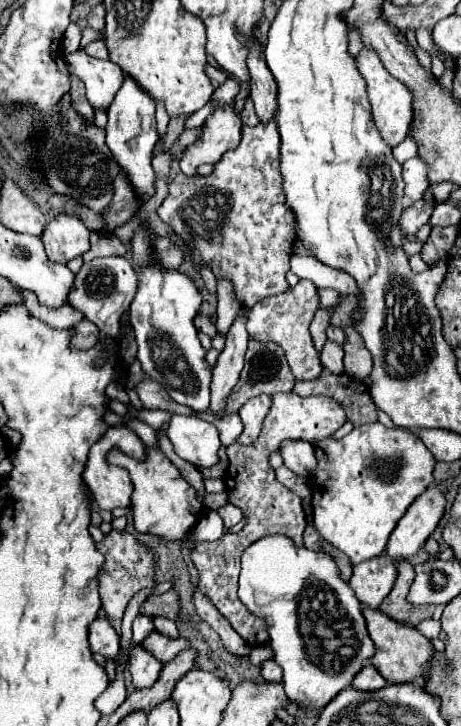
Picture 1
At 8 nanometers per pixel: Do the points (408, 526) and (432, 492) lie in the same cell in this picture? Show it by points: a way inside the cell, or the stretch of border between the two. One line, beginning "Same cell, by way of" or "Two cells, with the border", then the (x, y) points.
Same cell, by way of (411, 517)

